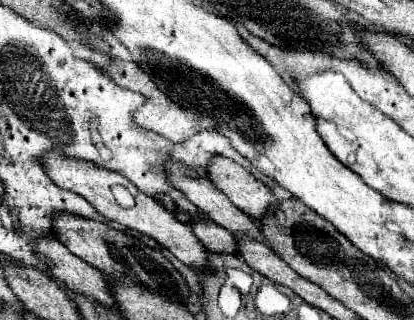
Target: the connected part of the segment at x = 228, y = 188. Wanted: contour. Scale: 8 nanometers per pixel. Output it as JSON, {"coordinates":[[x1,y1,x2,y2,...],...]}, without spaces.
{"coordinates":[[226,156,210,158,206,178,254,220,260,220,270,206,274,208,278,204,264,182]]}

